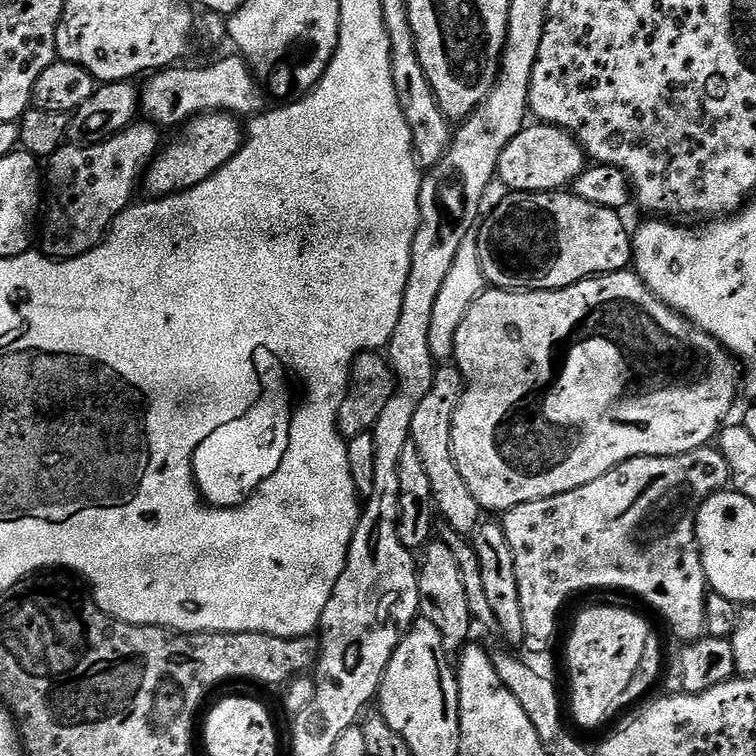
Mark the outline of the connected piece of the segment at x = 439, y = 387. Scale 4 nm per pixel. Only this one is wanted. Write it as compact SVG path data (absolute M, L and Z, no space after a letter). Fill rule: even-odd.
M437 379L429 391L416 404L414 416L410 422L410 442L414 450L418 450L418 458L430 481L432 503L435 511L444 519L443 523L461 534L470 534L481 521L482 509L474 494L470 494L470 486L466 486L466 478L462 478L458 466L454 462L452 449L452 423L456 413L458 388L448 380Z

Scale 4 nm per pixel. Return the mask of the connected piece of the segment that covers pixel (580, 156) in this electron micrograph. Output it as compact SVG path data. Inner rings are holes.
M532 122L512 139L506 150L502 150L496 174L509 193L555 192L575 185L585 167L586 153L574 136L553 124Z

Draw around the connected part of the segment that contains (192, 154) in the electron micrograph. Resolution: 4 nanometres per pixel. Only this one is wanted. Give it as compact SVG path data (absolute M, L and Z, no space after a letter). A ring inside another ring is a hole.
M206 112L192 117L183 125L180 140L173 144L165 143L144 173L142 188L152 198L172 196L175 192L185 192L187 188L198 186L198 182L206 182L234 154L238 154L240 145L246 139L245 129L237 117L226 112Z

